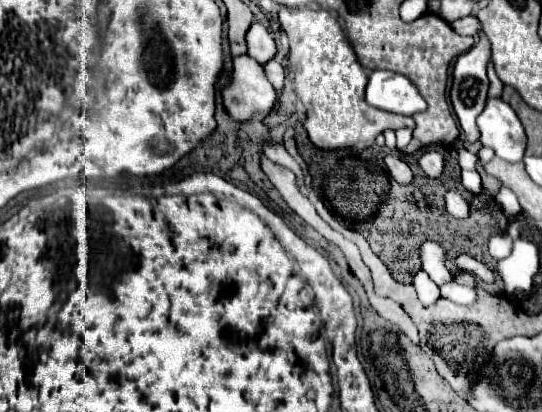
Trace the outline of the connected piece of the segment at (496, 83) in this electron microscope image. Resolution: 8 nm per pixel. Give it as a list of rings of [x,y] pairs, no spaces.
[[[489,63],[487,75],[489,75],[489,81],[491,81],[491,87],[489,87],[489,97],[501,97],[501,91],[503,91],[503,83],[501,83],[501,79],[495,75],[493,63]]]

